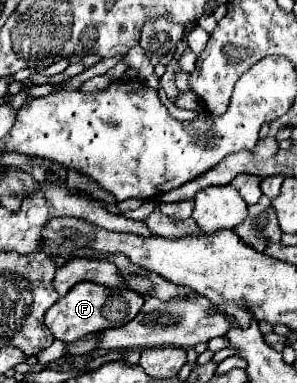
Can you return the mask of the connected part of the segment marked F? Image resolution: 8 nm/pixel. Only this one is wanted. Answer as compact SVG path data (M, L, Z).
M77 283L75 287L71 287L71 291L61 297L57 303L53 303L47 309L45 315L45 323L51 329L51 333L55 335L55 339L61 341L77 341L81 337L85 337L87 333L95 333L101 329L109 329L109 327L121 327L127 325L143 307L145 299L131 289L121 289L121 287L103 287L103 285L95 285L95 283Z

